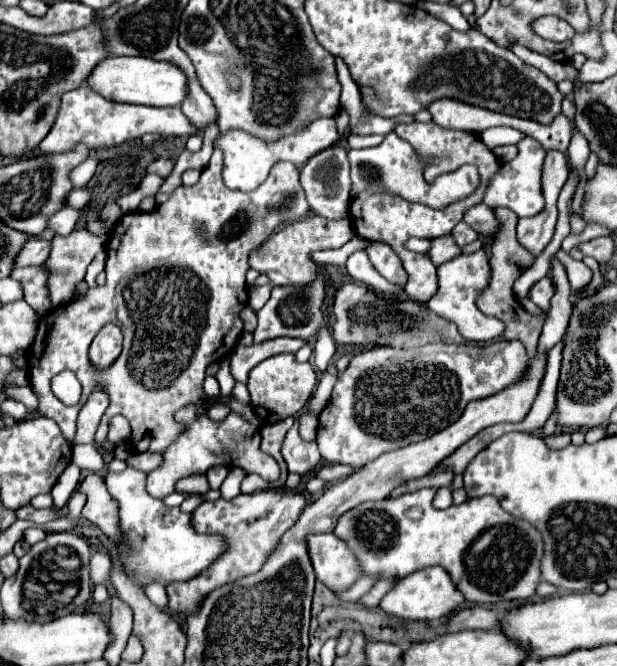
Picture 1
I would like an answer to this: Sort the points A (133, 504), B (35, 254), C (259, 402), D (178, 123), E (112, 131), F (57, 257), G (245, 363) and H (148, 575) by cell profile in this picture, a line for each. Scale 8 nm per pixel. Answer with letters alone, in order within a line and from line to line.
A H
B
C
D E
F
G

